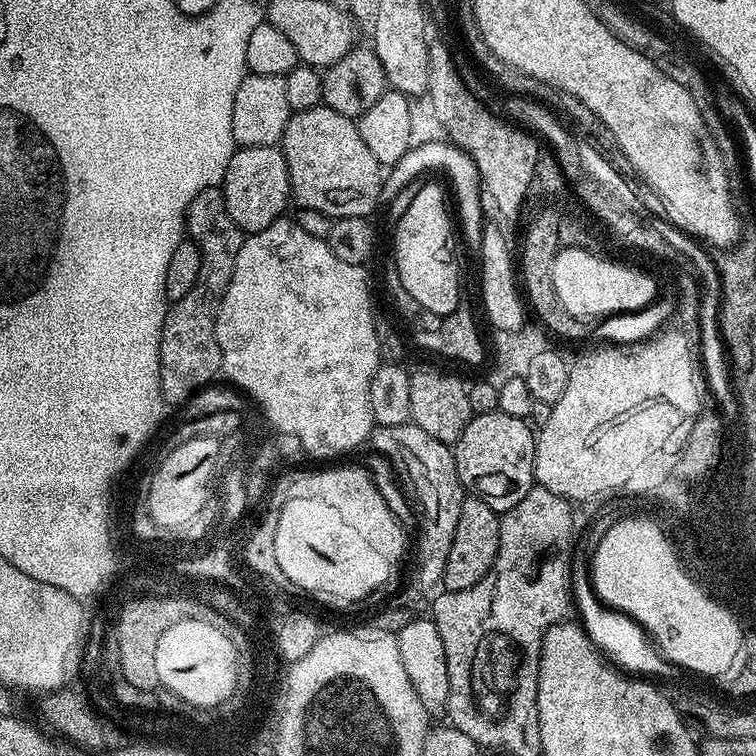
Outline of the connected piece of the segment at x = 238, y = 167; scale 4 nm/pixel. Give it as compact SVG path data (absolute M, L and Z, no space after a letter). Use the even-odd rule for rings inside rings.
M276 146L237 147L230 158L230 166L226 166L222 191L226 198L226 210L230 210L230 218L234 218L241 232L251 234L258 230L266 230L266 226L285 215L284 207L290 204L292 186L283 151Z

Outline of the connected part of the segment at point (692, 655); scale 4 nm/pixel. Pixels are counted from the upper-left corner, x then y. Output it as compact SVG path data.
M650 518L649 520L619 520L612 523L605 536L601 538L600 543L595 545L594 552L590 556L590 577L591 584L595 589L595 594L611 609L616 609L627 616L631 616L633 620L641 625L648 636L654 641L656 648L660 650L673 664L678 667L690 666L691 668L700 668L700 673L707 678L712 678L714 673L720 672L720 668L724 668L724 664L728 664L728 660L732 660L732 652L736 652L736 624L732 624L732 620L728 620L728 616L724 616L724 612L720 612L720 608L716 608L716 604L708 604L708 600L704 600L704 596L694 594L694 589L690 587L684 580L683 574L678 574L674 561L670 558L667 547L658 539L658 534L654 530L657 521Z

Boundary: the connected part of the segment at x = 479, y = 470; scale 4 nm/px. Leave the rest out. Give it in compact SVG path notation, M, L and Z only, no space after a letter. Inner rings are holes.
M499 410L473 415L454 445L458 478L465 493L487 500L497 514L503 514L522 502L522 498L526 498L528 491L534 487L536 479L536 438L533 425L525 418L514 418Z

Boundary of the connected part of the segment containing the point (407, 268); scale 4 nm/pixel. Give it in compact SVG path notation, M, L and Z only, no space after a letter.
M421 183L418 194L400 220L395 221L396 237L392 252L396 255L396 276L413 305L438 317L451 314L462 297L460 264L456 261L456 236L452 233L454 216L448 213L444 192L436 184Z

